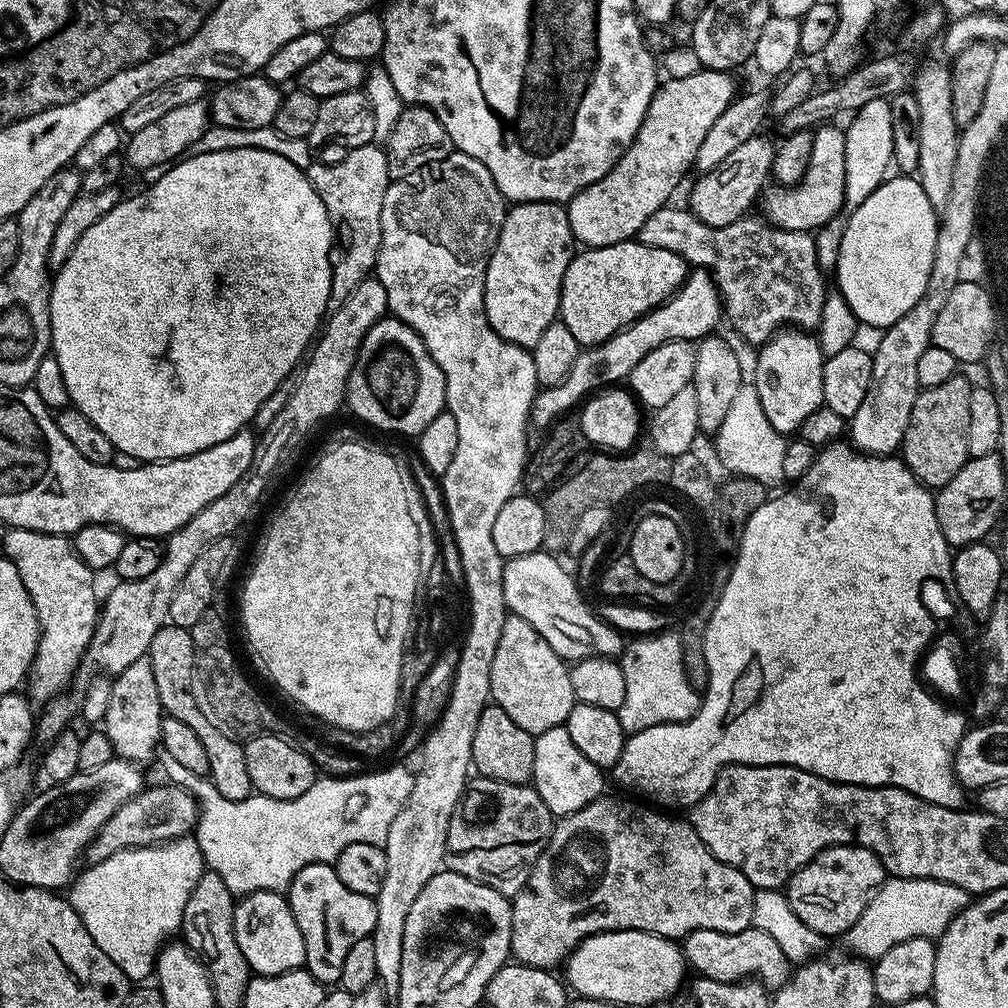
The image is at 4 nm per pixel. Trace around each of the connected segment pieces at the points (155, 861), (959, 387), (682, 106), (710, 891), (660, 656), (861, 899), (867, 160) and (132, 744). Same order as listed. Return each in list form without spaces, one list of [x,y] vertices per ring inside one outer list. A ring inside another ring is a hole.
[[[195,835],[180,836],[165,844],[155,844],[145,848],[127,848],[121,852],[110,854],[97,864],[88,864],[75,877],[68,890],[68,901],[72,909],[82,918],[82,926],[98,942],[98,950],[126,974],[129,981],[144,982],[153,975],[156,967],[156,955],[165,944],[173,939],[175,932],[184,927],[184,911],[186,902],[190,902],[190,894],[194,894],[194,886],[198,886],[198,878],[206,871],[204,855],[198,846]]]
[[[957,374],[946,378],[939,386],[930,386],[920,391],[914,402],[914,410],[910,410],[910,422],[906,422],[906,434],[898,449],[904,465],[916,476],[916,479],[929,490],[939,490],[962,470],[962,466],[970,459],[966,446],[966,434],[970,427],[970,394],[973,381],[967,380],[963,374]]]
[[[705,68],[699,72],[690,74],[689,77],[671,77],[665,79],[657,87],[654,98],[650,102],[650,106],[646,110],[646,118],[642,122],[642,126],[638,130],[638,134],[634,138],[634,142],[630,142],[630,146],[622,154],[622,158],[616,163],[610,171],[608,171],[605,176],[598,178],[598,182],[594,182],[590,186],[586,186],[582,189],[578,195],[573,196],[571,200],[567,201],[566,207],[568,210],[568,217],[570,218],[570,230],[572,231],[573,241],[577,245],[583,246],[585,249],[589,248],[601,248],[602,246],[614,246],[618,242],[623,240],[633,239],[640,231],[642,226],[646,222],[646,218],[650,218],[650,214],[654,214],[654,210],[665,207],[669,203],[668,200],[672,196],[672,191],[680,184],[680,179],[689,171],[693,171],[696,155],[698,154],[698,146],[702,146],[702,141],[706,139],[706,134],[710,131],[710,126],[714,126],[715,120],[718,119],[718,114],[722,114],[722,110],[726,110],[726,106],[730,106],[733,100],[736,99],[738,95],[738,89],[736,89],[735,75],[731,71],[717,72],[714,69]]]
[[[605,794],[599,800],[582,806],[582,810],[571,812],[569,816],[561,816],[555,821],[552,833],[556,836],[556,856],[539,856],[540,868],[556,868],[556,876],[576,876],[576,888],[572,888],[572,900],[576,900],[576,908],[572,908],[572,916],[576,916],[576,936],[596,936],[600,932],[615,932],[616,930],[642,930],[653,932],[667,940],[683,941],[694,930],[718,930],[722,934],[738,934],[742,930],[752,927],[754,918],[754,898],[757,889],[737,868],[723,864],[698,838],[687,819],[671,820],[671,815],[660,810],[648,808],[635,808],[624,800],[615,800],[611,794]]]
[[[671,630],[658,631],[643,638],[632,638],[625,643],[618,657],[626,678],[626,698],[622,698],[619,718],[625,733],[641,732],[659,724],[681,724],[700,708],[701,693],[691,684],[684,668],[684,645],[681,637]]]
[[[835,844],[833,848],[822,849],[813,860],[806,862],[806,866],[802,866],[789,878],[786,885],[786,899],[790,910],[798,914],[798,918],[807,928],[814,930],[822,938],[843,937],[852,929],[854,922],[862,918],[862,910],[866,910],[870,898],[879,890],[885,879],[886,873],[882,862],[870,850],[850,844]]]
[[[889,99],[871,100],[851,115],[850,124],[845,125],[845,173],[847,205],[861,204],[882,184],[887,177],[888,166],[893,163],[893,123]]]
[[[127,670],[115,675],[102,730],[110,738],[112,751],[119,759],[131,760],[135,764],[148,761],[156,748],[158,750],[163,717],[154,676],[128,676]]]

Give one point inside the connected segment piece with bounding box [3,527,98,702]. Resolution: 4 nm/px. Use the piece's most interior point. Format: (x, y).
(64, 595)

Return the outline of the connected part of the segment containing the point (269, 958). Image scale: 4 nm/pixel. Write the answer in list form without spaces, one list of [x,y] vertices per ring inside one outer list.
[[[280,892],[248,893],[233,907],[232,921],[238,950],[255,975],[277,976],[305,967],[306,942],[302,942],[302,930],[298,930],[298,922],[294,922],[288,901]]]

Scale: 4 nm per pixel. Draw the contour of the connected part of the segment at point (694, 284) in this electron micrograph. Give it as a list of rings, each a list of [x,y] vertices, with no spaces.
[[[704,268],[689,271],[685,281],[680,285],[680,291],[675,292],[668,300],[664,300],[656,308],[651,308],[645,316],[638,317],[632,324],[628,324],[620,333],[624,335],[624,365],[632,372],[650,350],[662,346],[662,342],[675,340],[691,340],[699,342],[705,336],[713,335],[717,331],[716,323],[721,323],[723,304],[720,293],[716,291],[716,281],[713,273]]]

